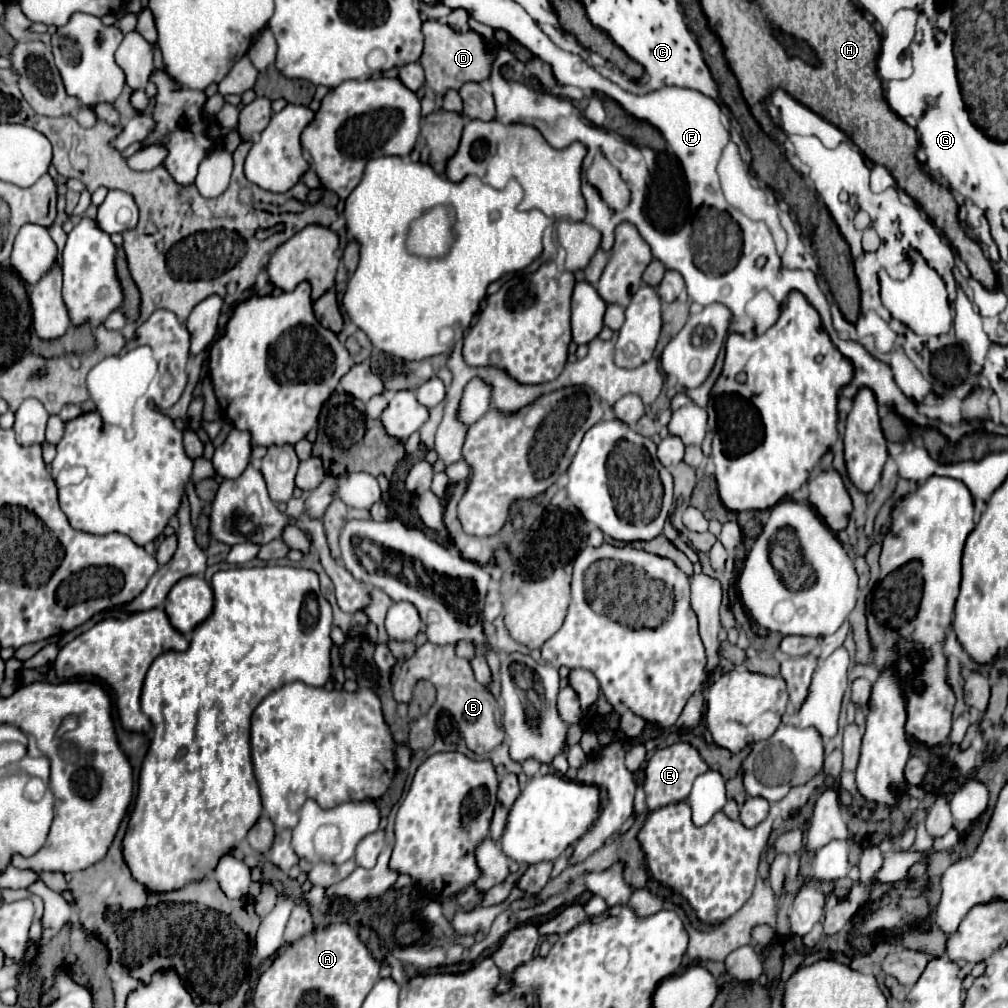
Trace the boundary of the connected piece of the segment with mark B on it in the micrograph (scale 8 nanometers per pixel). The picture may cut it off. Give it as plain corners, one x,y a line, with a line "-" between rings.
426,642
420,646
410,660
406,660
406,680
418,682
420,678
430,680
438,690
438,704
444,704
446,708
452,706
452,718
456,720
456,726
466,740
466,746
476,754
486,754
502,744
504,730
500,724
496,724
494,710
498,706
496,698
490,694
486,686
474,680
470,662
466,658
460,658
452,654
450,646
436,646

